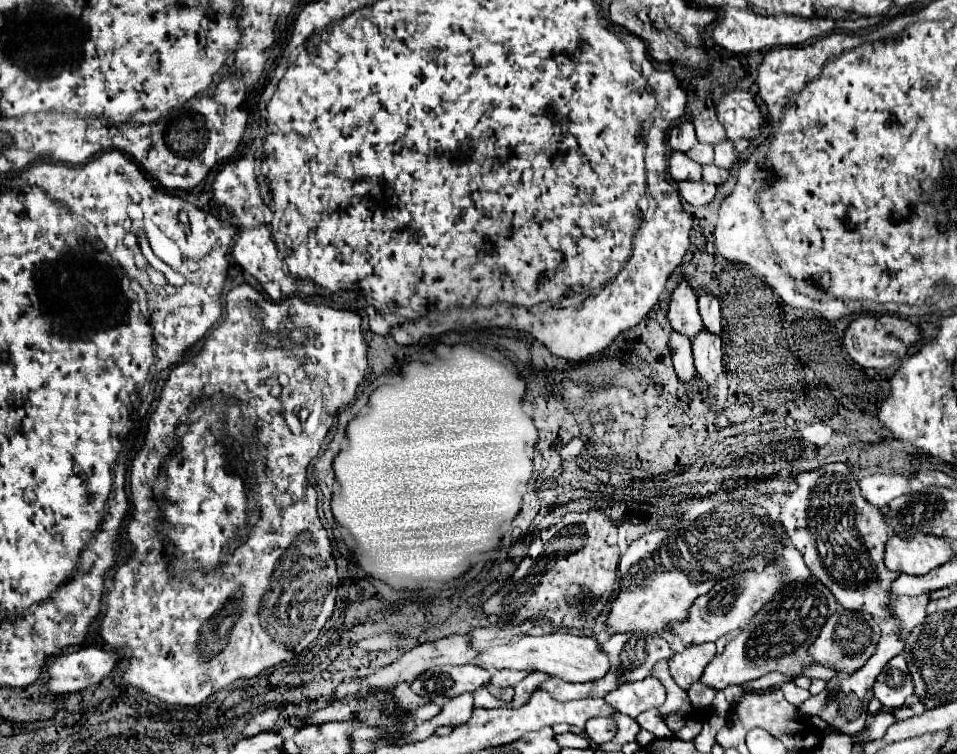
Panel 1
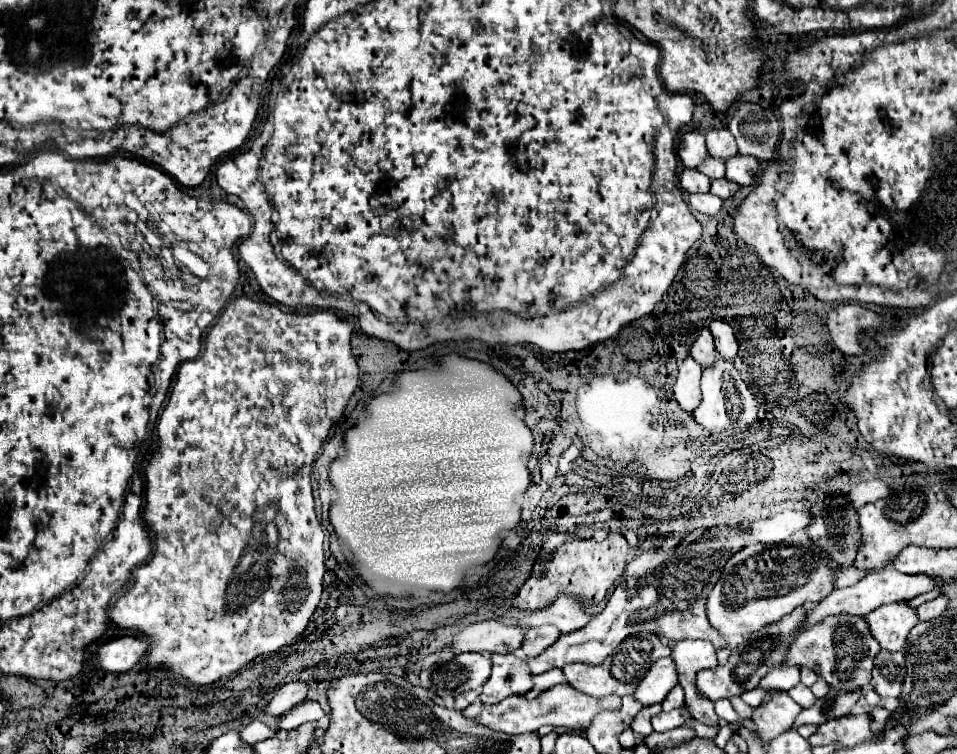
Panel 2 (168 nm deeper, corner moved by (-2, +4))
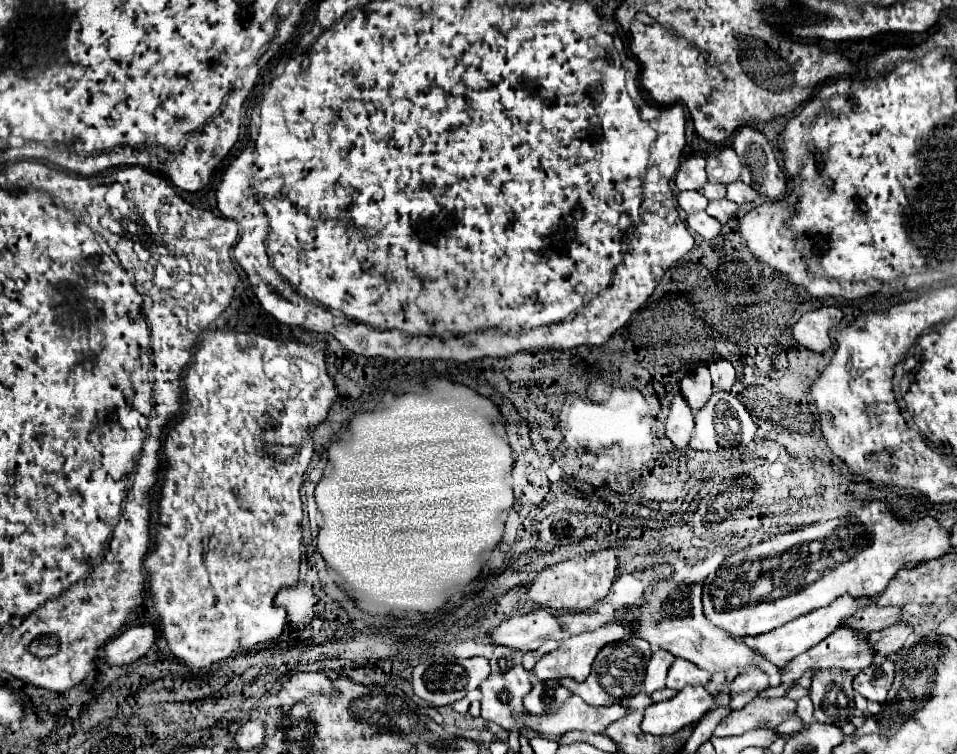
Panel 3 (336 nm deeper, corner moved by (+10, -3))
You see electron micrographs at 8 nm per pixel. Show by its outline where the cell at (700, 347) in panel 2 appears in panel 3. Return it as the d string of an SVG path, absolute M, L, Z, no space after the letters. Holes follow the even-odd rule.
M700 364L700 366L696 366L696 370L692 374L686 374L682 378L680 392L682 392L684 400L688 402L688 406L692 408L692 412L698 412L700 408L704 408L704 404L712 396L712 382L710 382L708 368L704 364Z

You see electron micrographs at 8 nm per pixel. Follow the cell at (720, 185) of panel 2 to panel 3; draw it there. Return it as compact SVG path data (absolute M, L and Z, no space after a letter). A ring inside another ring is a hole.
M712 200L710 204L708 204L708 208L706 208L706 212L710 214L710 216L714 216L718 222L722 222L722 224L726 224L730 218L734 218L736 216L736 210L738 210L738 206L734 204L734 202L730 202L730 200Z

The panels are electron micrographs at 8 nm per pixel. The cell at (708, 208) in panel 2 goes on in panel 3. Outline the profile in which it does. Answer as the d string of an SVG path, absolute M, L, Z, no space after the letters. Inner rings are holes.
M698 212L698 214L688 216L688 218L686 218L686 224L688 224L688 228L690 228L692 232L700 234L704 240L716 238L716 236L720 234L720 230L722 230L722 224L720 224L716 218L708 216L706 212Z

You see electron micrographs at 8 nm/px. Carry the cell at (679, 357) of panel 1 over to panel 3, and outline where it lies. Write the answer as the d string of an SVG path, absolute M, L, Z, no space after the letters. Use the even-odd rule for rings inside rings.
M678 392L670 404L670 414L666 418L666 436L678 450L682 450L688 446L692 430L694 430L692 412L688 410L688 404L684 404L684 398Z

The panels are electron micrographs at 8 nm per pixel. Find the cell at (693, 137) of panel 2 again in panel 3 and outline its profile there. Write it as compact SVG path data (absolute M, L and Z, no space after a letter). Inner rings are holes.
M688 156L680 164L674 182L676 182L678 190L700 190L708 182L706 160L700 156Z

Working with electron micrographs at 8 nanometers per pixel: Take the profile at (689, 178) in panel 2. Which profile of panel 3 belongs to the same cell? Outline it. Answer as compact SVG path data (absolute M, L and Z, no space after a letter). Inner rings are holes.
M680 192L678 194L678 206L686 212L686 214L694 214L694 212L702 212L708 206L708 200L700 194L700 192Z

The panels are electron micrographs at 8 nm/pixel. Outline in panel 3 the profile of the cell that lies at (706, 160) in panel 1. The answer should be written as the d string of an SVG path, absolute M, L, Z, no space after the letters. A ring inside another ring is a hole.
M708 182L704 188L700 188L700 192L708 200L722 200L722 198L726 198L726 186L724 184L712 184L712 182Z

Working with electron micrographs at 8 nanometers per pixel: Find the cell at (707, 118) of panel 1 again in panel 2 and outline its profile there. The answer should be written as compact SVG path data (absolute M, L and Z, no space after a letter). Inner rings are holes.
M726 127L708 129L706 131L706 147L708 147L708 153L712 157L720 157L720 159L728 159L728 157L738 153L736 141Z

